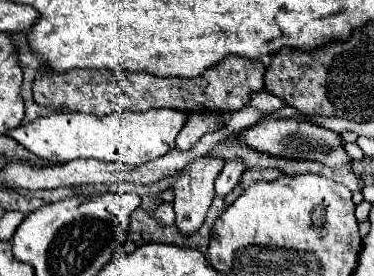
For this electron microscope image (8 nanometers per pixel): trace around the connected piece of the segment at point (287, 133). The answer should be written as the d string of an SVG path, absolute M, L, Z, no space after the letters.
M267 118L267 120L259 120L257 124L229 136L227 140L239 140L241 144L269 154L269 156L277 156L277 158L287 158L287 160L311 160L311 162L321 162L325 166L331 168L341 168L341 166L351 166L353 158L345 152L345 144L341 140L341 134L317 126L309 120L297 120L297 118Z

